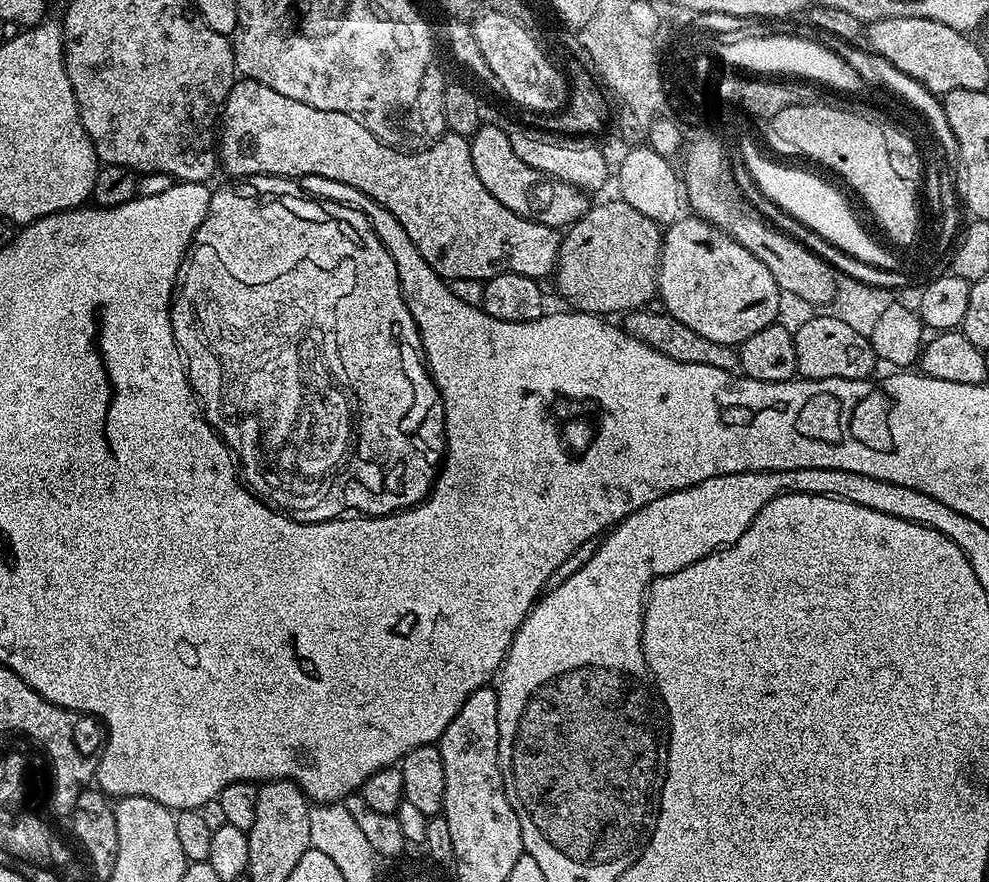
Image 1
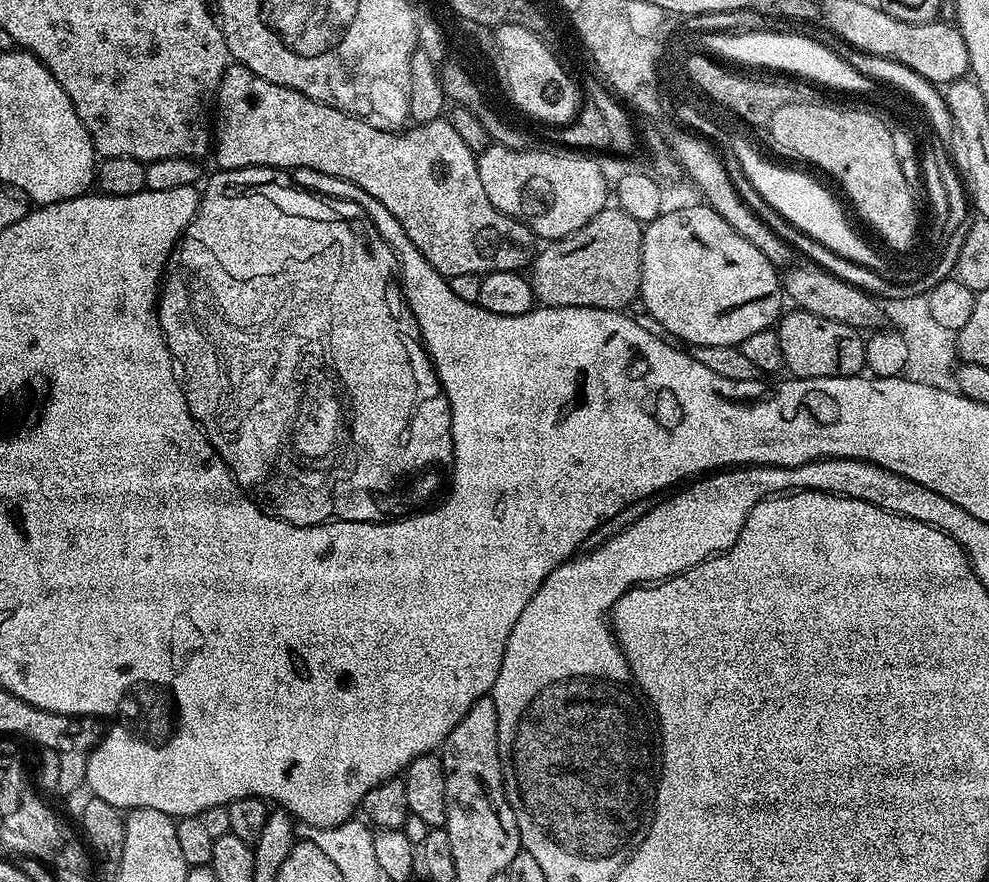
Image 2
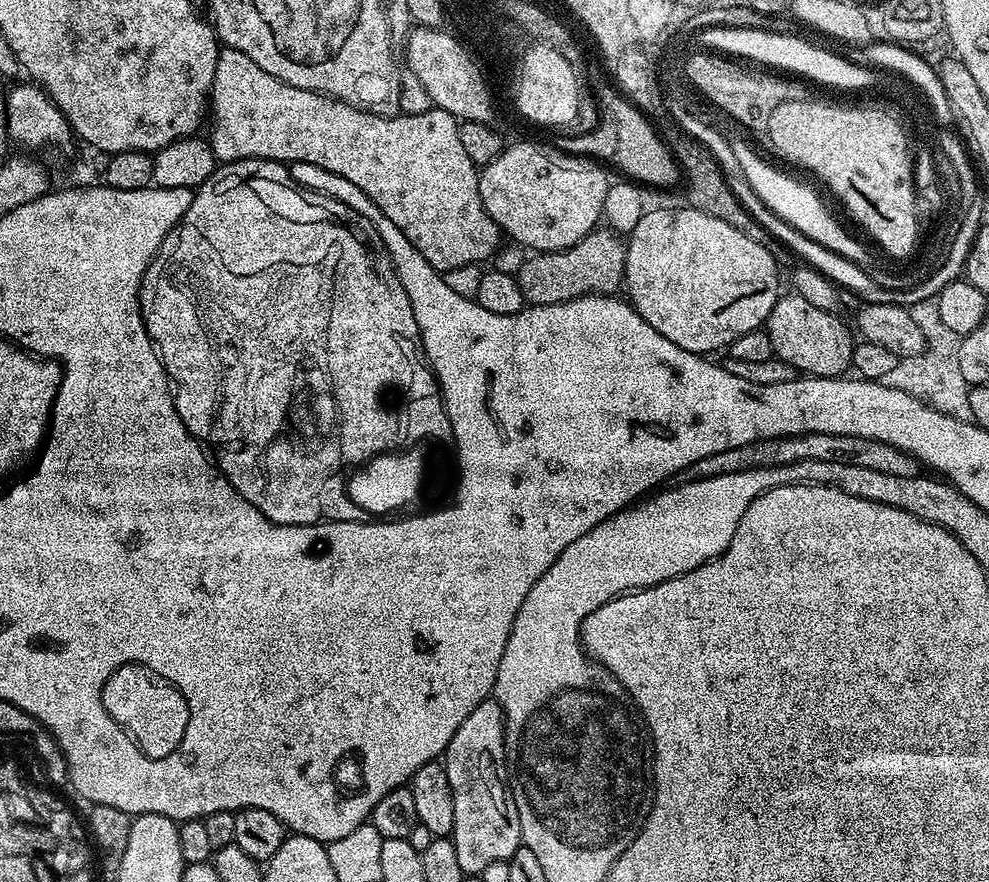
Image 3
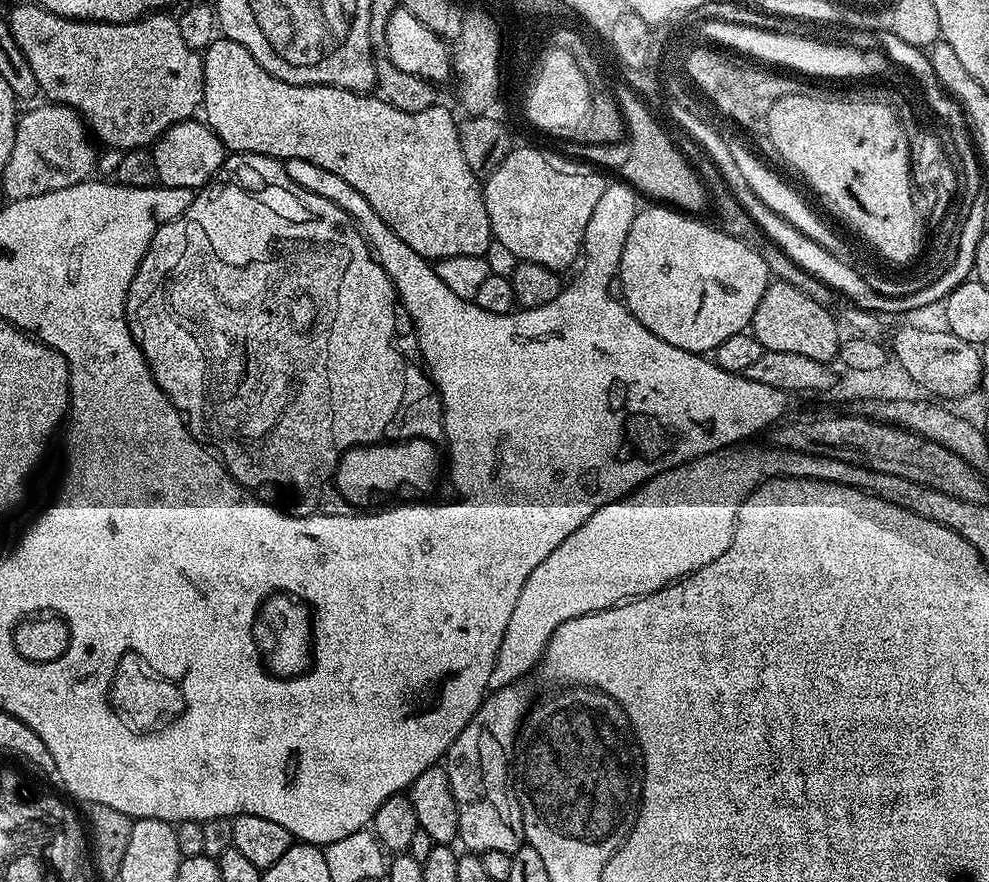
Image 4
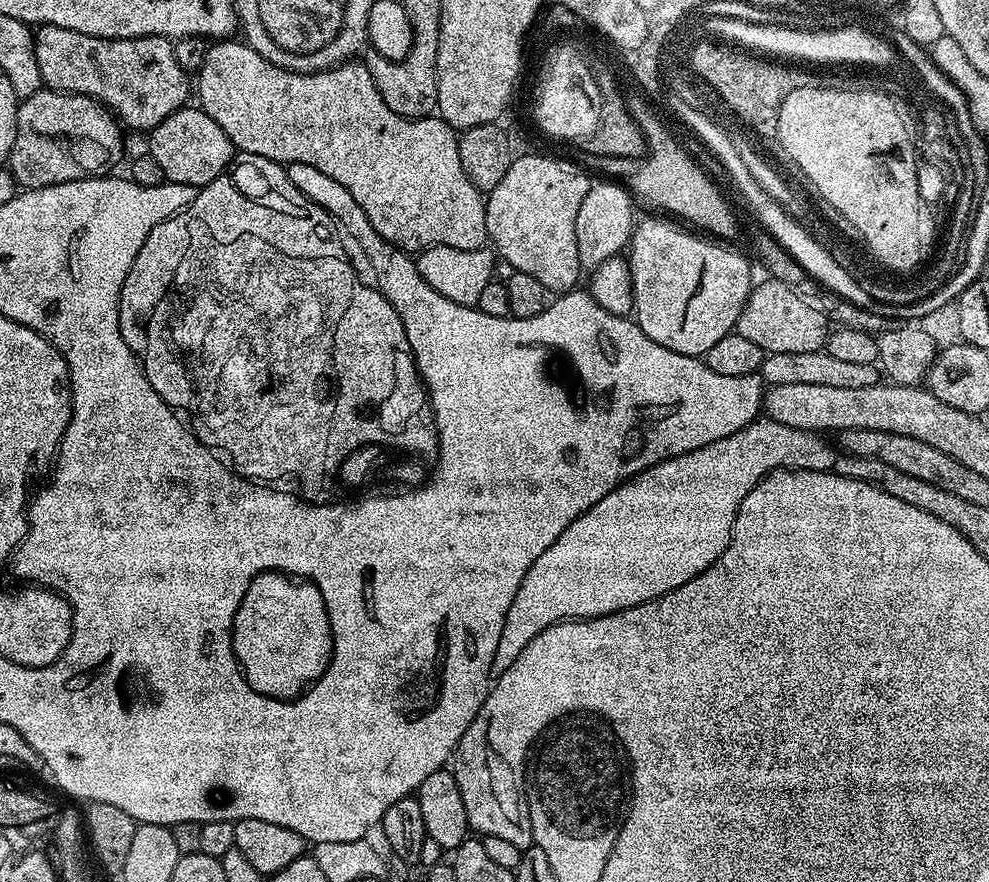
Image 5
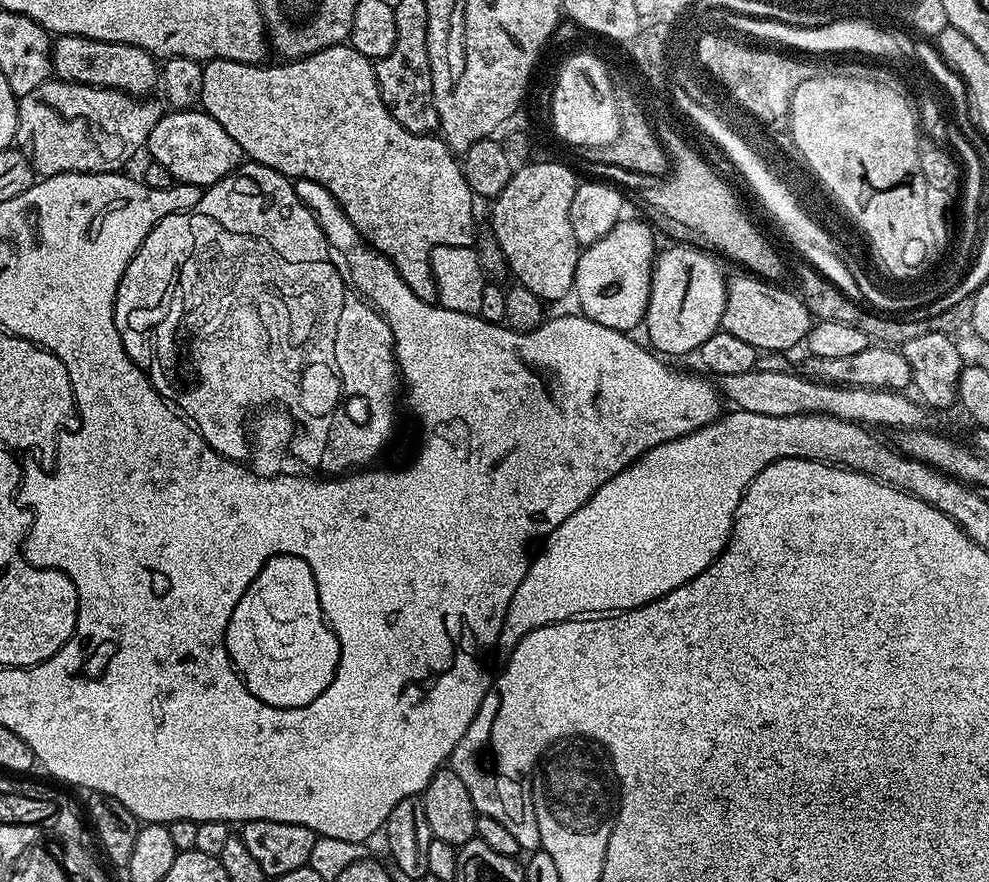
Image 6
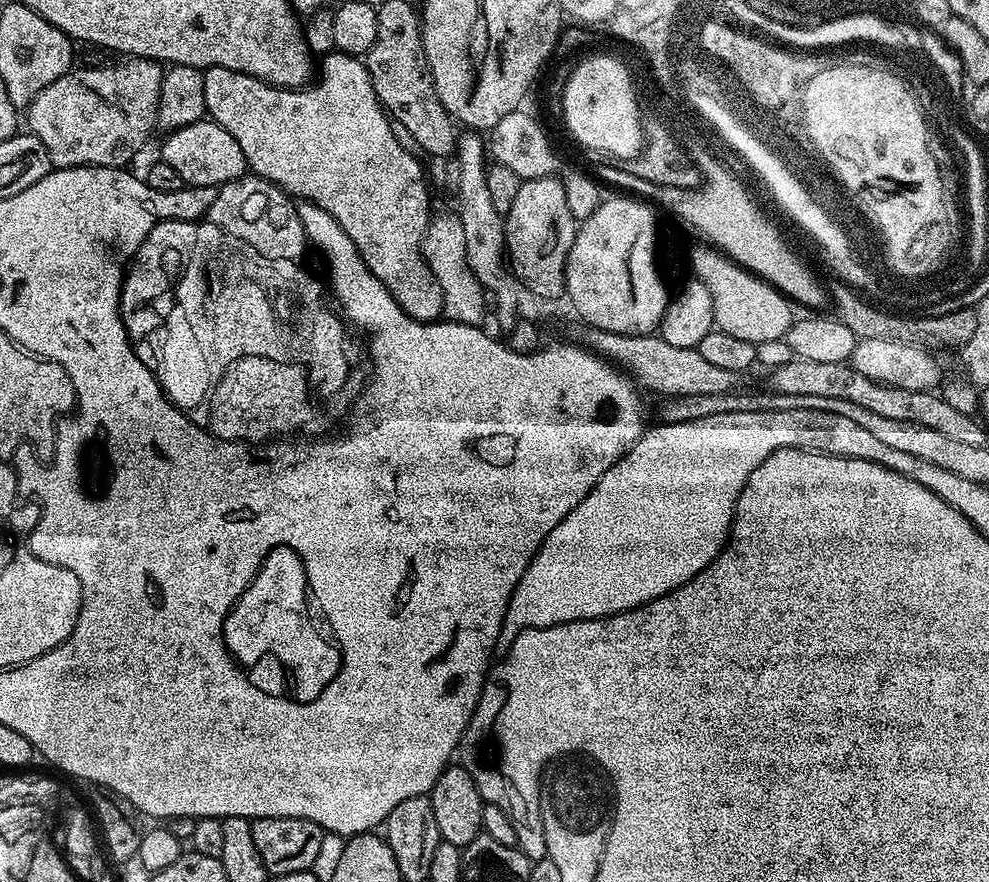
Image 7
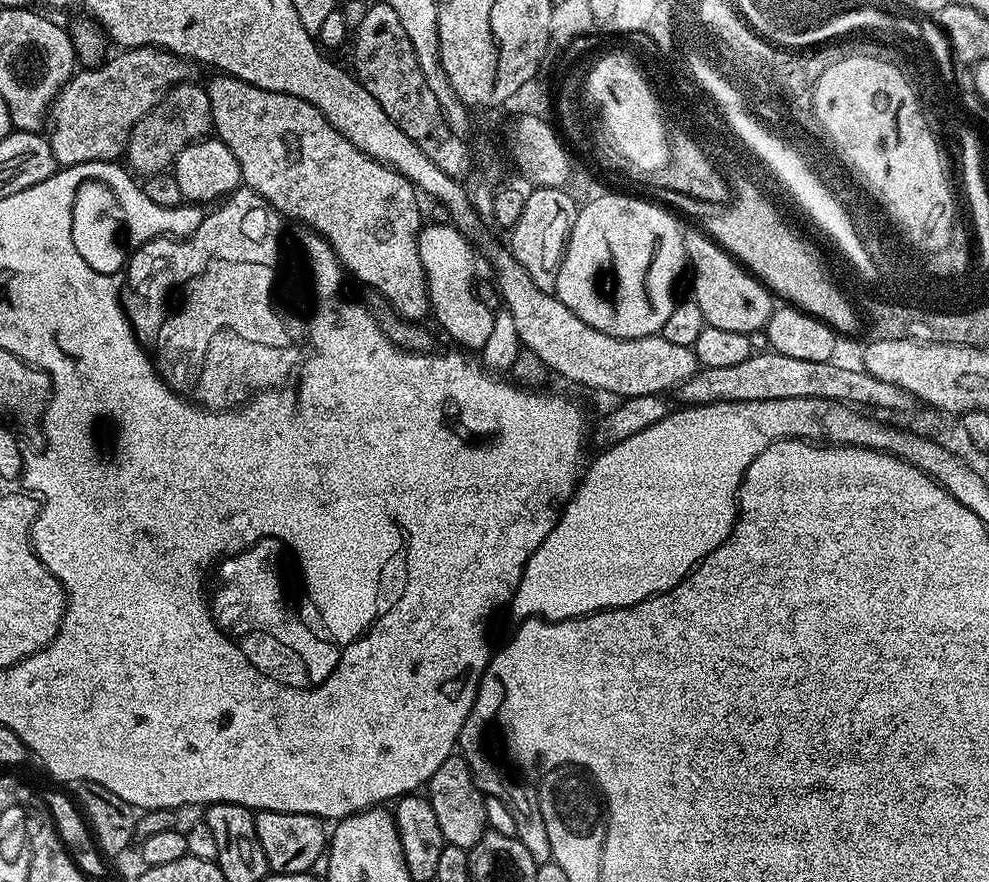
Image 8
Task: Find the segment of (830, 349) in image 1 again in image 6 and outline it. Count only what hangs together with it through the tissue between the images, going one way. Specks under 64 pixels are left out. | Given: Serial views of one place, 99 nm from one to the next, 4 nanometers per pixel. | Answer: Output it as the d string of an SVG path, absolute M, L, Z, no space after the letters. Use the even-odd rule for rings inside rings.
M740 274L727 281L726 310L722 314L721 329L750 342L761 353L788 352L805 343L814 318L795 291L787 292L776 282L761 280L759 276Z

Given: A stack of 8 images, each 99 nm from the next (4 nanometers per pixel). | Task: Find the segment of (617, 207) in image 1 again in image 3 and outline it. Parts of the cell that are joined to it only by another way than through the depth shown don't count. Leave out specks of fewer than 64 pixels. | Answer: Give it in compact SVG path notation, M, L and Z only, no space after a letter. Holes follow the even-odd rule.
M607 226L597 227L595 232L586 234L586 238L582 238L574 246L570 246L566 250L558 250L557 252L537 252L529 255L529 260L524 260L520 264L520 269L515 269L514 275L518 286L522 286L522 294L524 295L525 301L529 305L534 304L564 304L568 300L578 300L581 298L591 297L593 294L616 294L621 291L624 282L624 267L626 266L626 244L623 239L617 233L613 232L611 228Z

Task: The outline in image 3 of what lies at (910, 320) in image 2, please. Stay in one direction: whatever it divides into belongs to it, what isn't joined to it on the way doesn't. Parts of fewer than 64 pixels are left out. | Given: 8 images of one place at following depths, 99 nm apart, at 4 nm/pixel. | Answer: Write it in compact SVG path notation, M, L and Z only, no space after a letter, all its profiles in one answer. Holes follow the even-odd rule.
M935 301L913 304L909 307L909 312L923 332L926 349L918 355L899 359L895 368L885 374L880 382L891 389L898 389L927 402L940 413L950 414L951 417L965 422L969 421L972 417L968 394L970 385L963 377L958 361L958 350L962 338L942 324L942 320L938 318Z

